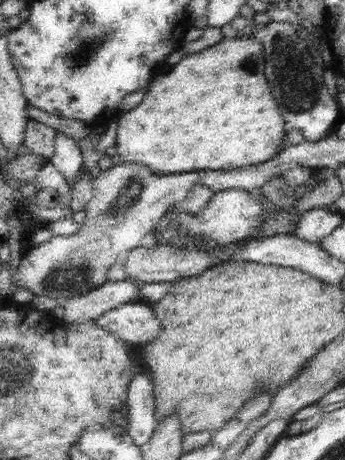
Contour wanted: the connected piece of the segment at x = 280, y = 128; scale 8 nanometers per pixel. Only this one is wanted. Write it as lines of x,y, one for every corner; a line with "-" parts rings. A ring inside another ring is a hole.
253,35
235,36
230,39
224,37
218,43
203,49
203,51
192,54
187,53
186,57
183,57
178,63
166,67
161,75
157,75
151,81
149,89
146,91
146,95
143,96
139,105
136,105
131,111
120,110
117,116
118,127
115,143
117,153
124,162
141,164
147,166
151,172
165,175
187,173
201,169
203,171
232,170
269,161
279,152
279,147
283,142
283,135
285,135
289,127
285,123
283,116
281,116
281,110
277,107
277,101
269,99
271,97
271,87
269,86
269,82
267,82
267,76
263,74
266,63
267,59
264,54
264,47

